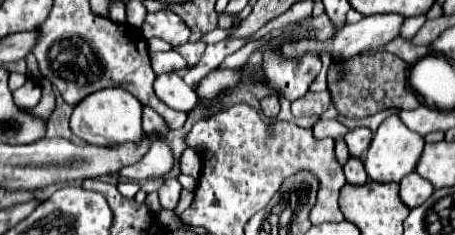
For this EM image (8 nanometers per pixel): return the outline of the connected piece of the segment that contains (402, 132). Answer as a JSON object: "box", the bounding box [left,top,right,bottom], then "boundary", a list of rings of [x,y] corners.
{"box":[363,113,425,183],"boundary":[[[393,113],[379,125],[379,129],[373,135],[373,141],[363,157],[365,171],[367,171],[369,179],[373,179],[373,181],[399,183],[405,175],[409,175],[411,171],[417,169],[417,163],[423,155],[423,149],[425,149],[425,139],[421,135],[417,135],[415,131],[407,129],[405,123],[401,121],[401,117],[397,113]]]}

